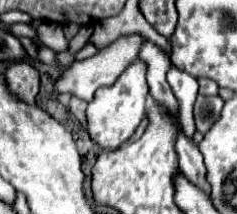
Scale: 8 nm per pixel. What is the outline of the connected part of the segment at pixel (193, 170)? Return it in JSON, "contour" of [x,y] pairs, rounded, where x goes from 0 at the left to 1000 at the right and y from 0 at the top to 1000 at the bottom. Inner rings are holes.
{"contour":[[[772,621],[747,640],[747,724],[755,724],[755,790],[764,808],[814,846],[814,864],[865,883],[865,911],[882,921],[882,846],[865,846],[865,771],[857,734],[814,659],[797,659]]]}

